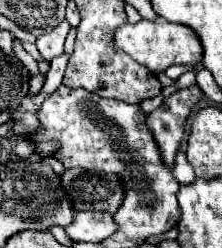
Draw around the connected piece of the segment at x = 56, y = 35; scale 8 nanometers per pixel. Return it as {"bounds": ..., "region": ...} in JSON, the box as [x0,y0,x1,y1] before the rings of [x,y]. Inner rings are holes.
{"bounds":[37,21,71,61],"region":[[[63,21],[63,23],[61,23],[57,29],[53,29],[49,35],[43,35],[43,37],[37,39],[37,49],[39,49],[39,53],[41,53],[41,57],[43,57],[45,61],[51,61],[51,59],[55,59],[57,55],[63,53],[63,43],[65,43],[65,37],[67,37],[69,29],[71,29],[69,23]]]}

